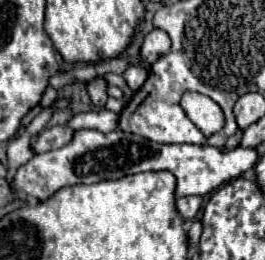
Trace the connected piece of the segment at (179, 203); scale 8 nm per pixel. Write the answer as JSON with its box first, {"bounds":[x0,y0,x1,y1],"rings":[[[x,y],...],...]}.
{"bounds":[175,197,201,221],"rings":[[[179,197],[175,201],[175,207],[177,207],[177,213],[189,221],[189,219],[195,219],[195,215],[199,213],[199,207],[201,207],[201,197]]]}

